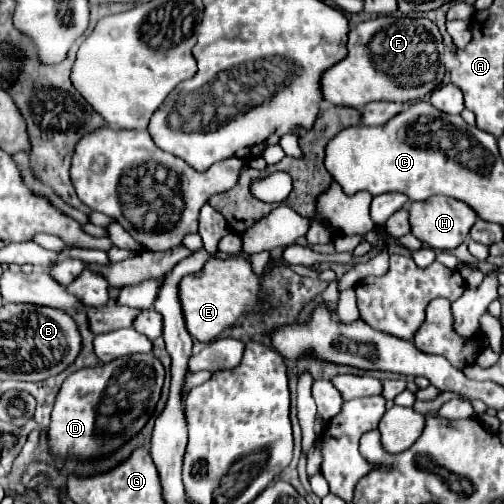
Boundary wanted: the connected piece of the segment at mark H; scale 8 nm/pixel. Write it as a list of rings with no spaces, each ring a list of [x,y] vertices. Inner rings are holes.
[[[433,196],[423,202],[411,202],[409,204],[409,222],[411,222],[411,234],[417,236],[425,246],[433,250],[453,250],[465,238],[469,236],[471,226],[477,220],[477,212],[471,210],[465,202],[459,202],[455,198],[447,196]]]

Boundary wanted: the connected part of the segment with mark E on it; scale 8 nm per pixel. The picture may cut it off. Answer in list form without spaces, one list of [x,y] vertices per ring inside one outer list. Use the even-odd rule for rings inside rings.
[[[243,256],[233,258],[209,258],[205,266],[189,274],[179,284],[179,298],[185,314],[185,324],[191,336],[201,342],[215,340],[223,330],[233,328],[239,318],[247,314],[267,314],[271,304],[263,300],[263,286],[259,284],[259,276],[251,268],[251,260]]]

